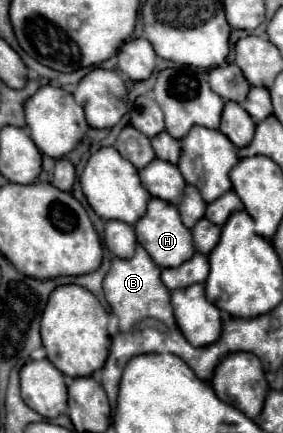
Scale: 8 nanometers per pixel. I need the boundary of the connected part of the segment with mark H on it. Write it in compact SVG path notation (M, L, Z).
M157 197L149 201L145 215L141 217L141 221L135 223L135 233L137 233L137 241L145 247L145 251L153 257L153 261L159 267L177 267L185 263L189 257L193 257L195 253L191 231L181 223L177 207Z

